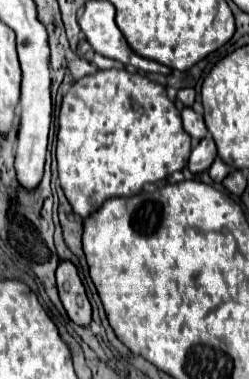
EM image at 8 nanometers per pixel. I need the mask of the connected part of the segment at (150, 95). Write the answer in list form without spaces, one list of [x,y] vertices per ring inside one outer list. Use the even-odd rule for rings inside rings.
[[[105,69],[87,75],[71,85],[61,103],[57,133],[57,169],[61,189],[73,211],[87,217],[111,197],[131,197],[145,183],[155,183],[181,171],[191,153],[191,137],[181,125],[175,103],[167,97],[163,85],[127,69]]]

